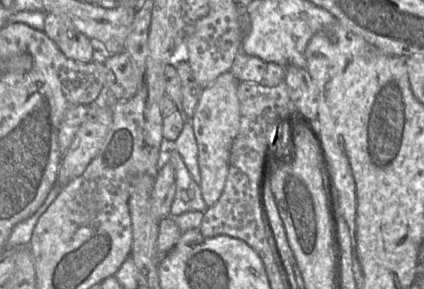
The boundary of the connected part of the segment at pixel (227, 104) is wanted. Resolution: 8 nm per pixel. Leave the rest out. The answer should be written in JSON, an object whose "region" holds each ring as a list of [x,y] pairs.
{"region":[[[230,71],[222,73],[203,89],[193,113],[187,118],[197,142],[199,186],[208,207],[214,205],[223,192],[229,170],[231,147],[239,132],[241,114],[238,85],[238,80]]]}

